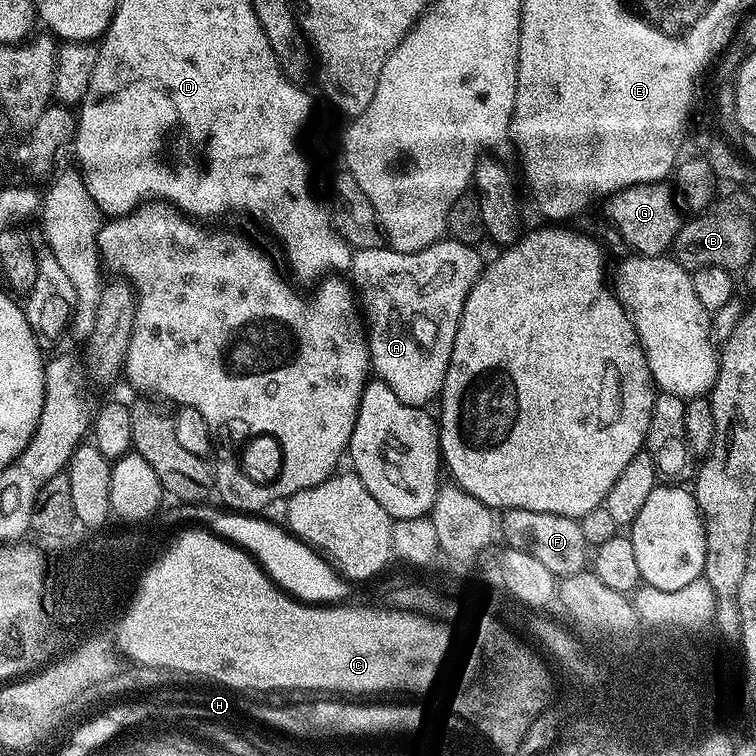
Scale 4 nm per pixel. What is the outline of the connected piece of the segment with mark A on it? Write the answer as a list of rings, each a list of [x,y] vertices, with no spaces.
[[[445,238],[417,252],[396,252],[393,248],[381,246],[353,255],[350,280],[366,321],[371,371],[386,382],[386,386],[390,386],[404,404],[424,408],[431,400],[433,403],[444,388],[444,375],[462,310],[472,287],[486,267],[485,261],[480,261],[476,252],[479,251],[473,245]]]

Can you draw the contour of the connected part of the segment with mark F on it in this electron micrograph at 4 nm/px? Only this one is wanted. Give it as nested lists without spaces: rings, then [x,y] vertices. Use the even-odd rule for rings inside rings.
[[[510,508],[502,516],[502,540],[512,551],[530,554],[530,558],[542,562],[542,566],[546,566],[546,570],[550,570],[557,578],[578,574],[585,571],[590,564],[590,545],[586,542],[582,526],[575,516]]]

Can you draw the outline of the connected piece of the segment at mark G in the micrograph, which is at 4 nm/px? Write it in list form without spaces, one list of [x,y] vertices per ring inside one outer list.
[[[671,183],[635,184],[620,192],[613,192],[603,204],[609,222],[616,227],[617,234],[632,247],[629,249],[633,253],[641,256],[662,256],[671,249],[682,223],[682,208]]]

